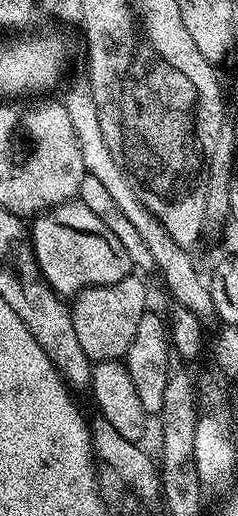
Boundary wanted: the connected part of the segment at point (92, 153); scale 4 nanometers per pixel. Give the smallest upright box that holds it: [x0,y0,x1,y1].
[65,90,213,322]

